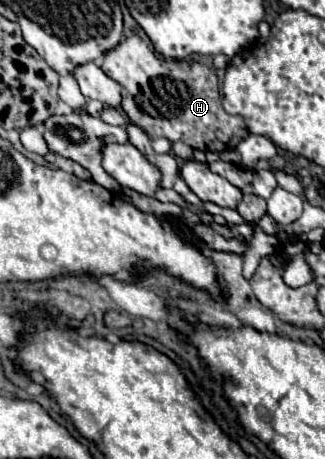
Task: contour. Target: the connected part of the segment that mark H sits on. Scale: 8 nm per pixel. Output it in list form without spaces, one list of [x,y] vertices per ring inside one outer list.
[[[138,35],[126,37],[118,47],[108,51],[102,61],[102,71],[118,81],[126,93],[136,99],[136,93],[146,97],[152,107],[170,121],[172,129],[178,135],[178,141],[184,141],[192,149],[200,151],[226,151],[236,149],[236,145],[248,135],[246,123],[240,115],[228,115],[220,107],[220,91],[218,79],[210,73],[208,65],[196,61],[174,61],[174,59],[160,59],[142,41]]]

